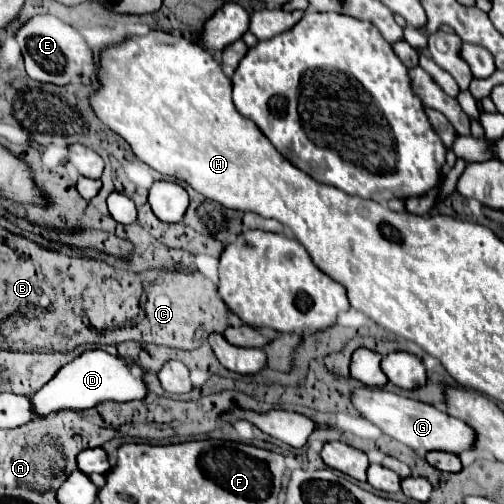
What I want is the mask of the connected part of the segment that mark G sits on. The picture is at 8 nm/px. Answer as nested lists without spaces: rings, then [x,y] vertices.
[[[379,387],[353,389],[351,403],[361,413],[361,417],[365,417],[373,425],[377,425],[385,435],[389,435],[395,441],[405,443],[407,447],[411,447],[415,451],[435,451],[437,449],[437,451],[461,455],[461,451],[471,449],[471,441],[475,441],[475,433],[471,433],[471,429],[467,429],[467,423],[463,423],[455,417],[449,417],[447,413],[443,413],[427,403],[407,399],[403,395],[383,391]]]

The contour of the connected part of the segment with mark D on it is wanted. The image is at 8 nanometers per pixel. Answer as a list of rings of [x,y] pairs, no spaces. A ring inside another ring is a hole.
[[[101,349],[85,351],[81,357],[65,365],[57,371],[57,375],[41,387],[33,397],[35,405],[43,409],[43,413],[53,413],[61,409],[89,409],[103,401],[135,401],[143,399],[147,393],[147,387],[141,377],[135,377],[131,373],[131,367],[125,359],[113,357]]]

